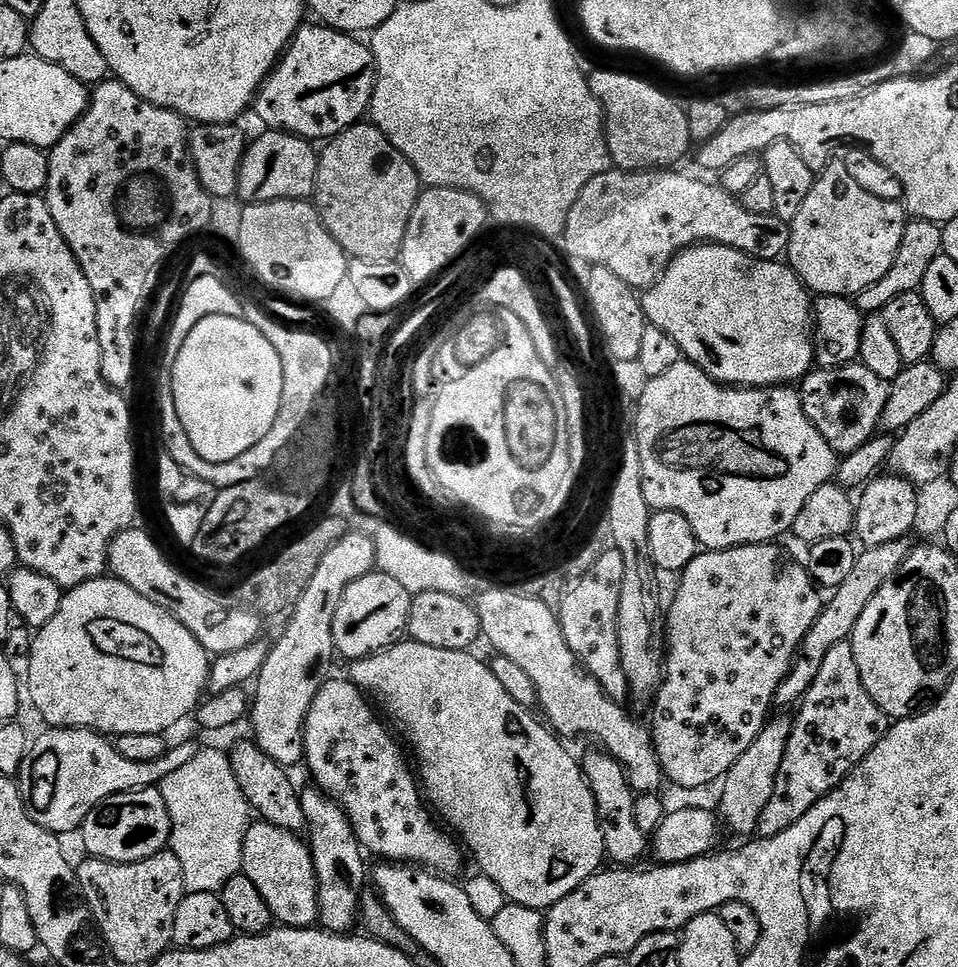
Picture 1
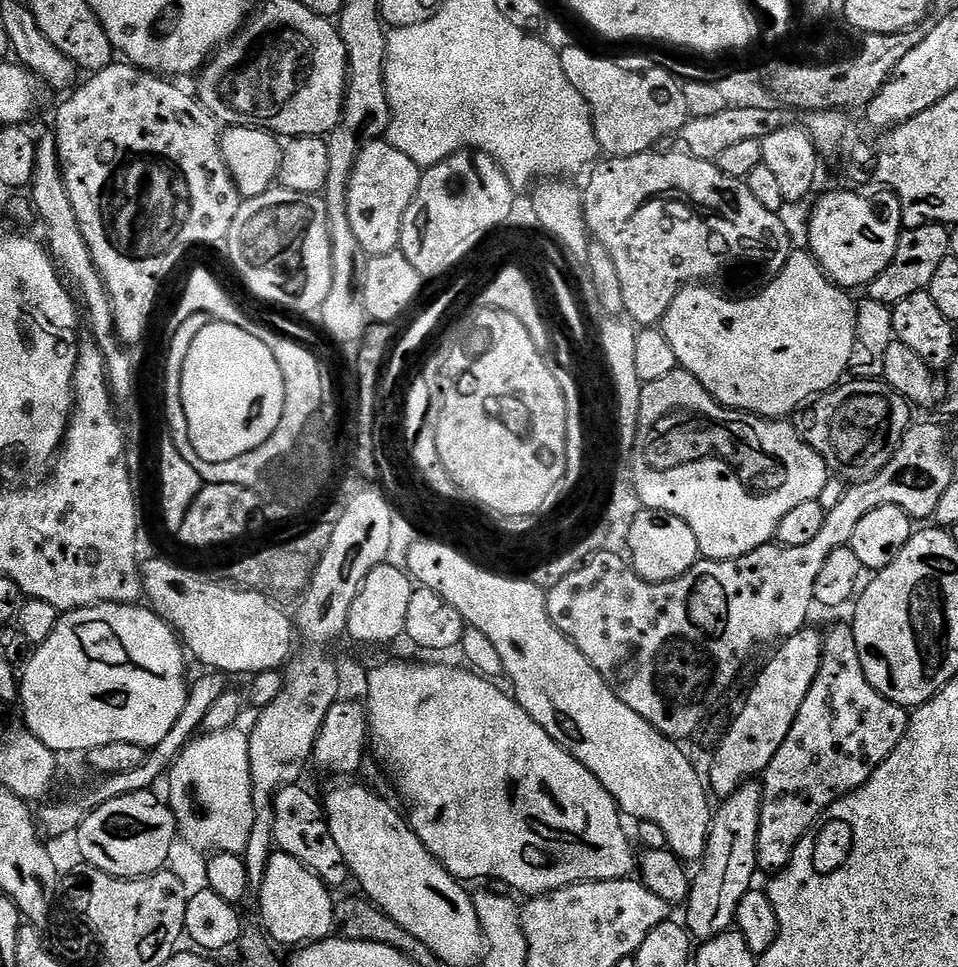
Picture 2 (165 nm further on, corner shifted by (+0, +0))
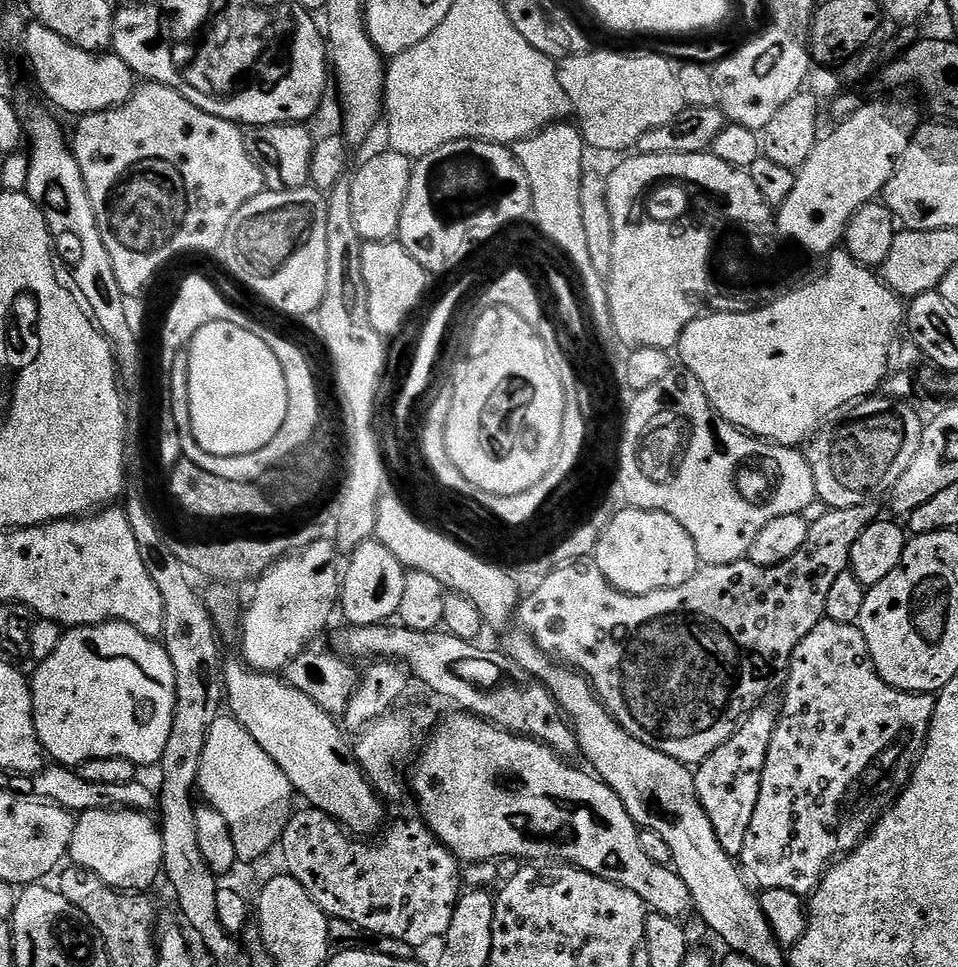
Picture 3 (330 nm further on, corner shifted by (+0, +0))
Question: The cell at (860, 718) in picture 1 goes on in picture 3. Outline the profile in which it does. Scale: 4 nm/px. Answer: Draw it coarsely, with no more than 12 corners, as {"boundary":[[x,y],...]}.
{"boundary":[[860,627],[788,665],[738,864],[808,898],[908,785],[936,701]]}

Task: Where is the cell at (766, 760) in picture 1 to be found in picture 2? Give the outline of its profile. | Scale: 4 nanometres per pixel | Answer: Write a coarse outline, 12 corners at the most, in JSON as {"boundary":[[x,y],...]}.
{"boundary":[[761,785],[712,813],[682,917],[693,941],[733,927],[758,876]]}

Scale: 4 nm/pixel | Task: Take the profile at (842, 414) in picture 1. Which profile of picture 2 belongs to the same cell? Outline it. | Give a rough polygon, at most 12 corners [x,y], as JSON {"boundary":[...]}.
{"boundary":[[876,378],[821,392],[800,437],[845,482],[874,478],[914,417]]}

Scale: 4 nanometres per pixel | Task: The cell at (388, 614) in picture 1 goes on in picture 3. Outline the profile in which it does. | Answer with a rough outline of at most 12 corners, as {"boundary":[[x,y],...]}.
{"boundary":[[375,538],[351,549],[339,611],[349,625],[388,624],[406,569]]}

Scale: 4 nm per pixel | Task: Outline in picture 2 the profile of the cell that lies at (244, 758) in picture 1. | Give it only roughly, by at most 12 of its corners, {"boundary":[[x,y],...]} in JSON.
{"boundary":[[299,783],[278,790],[274,844],[329,889],[350,873],[324,806]]}

